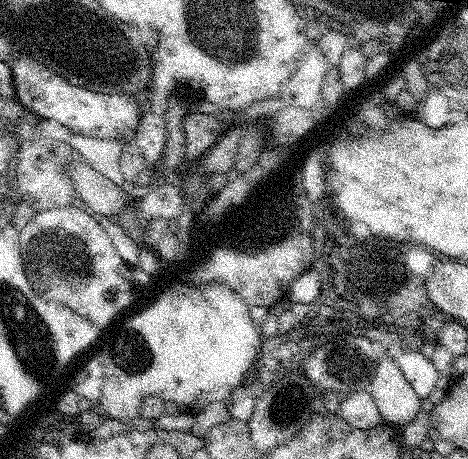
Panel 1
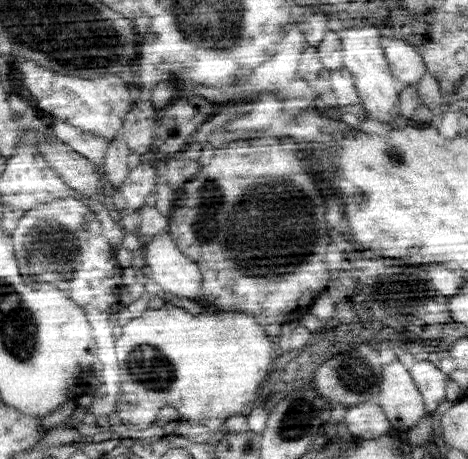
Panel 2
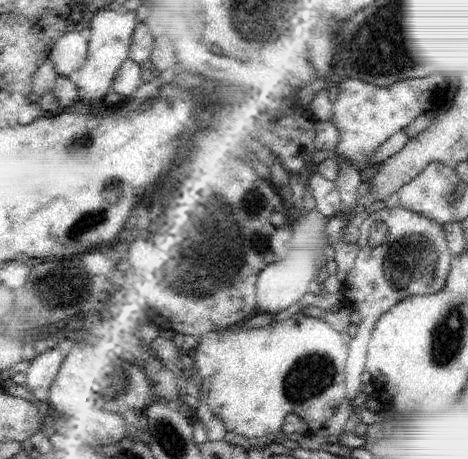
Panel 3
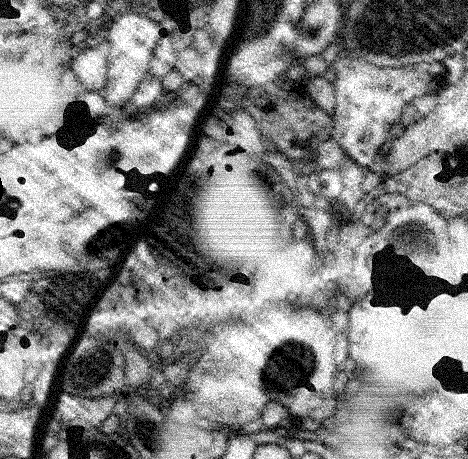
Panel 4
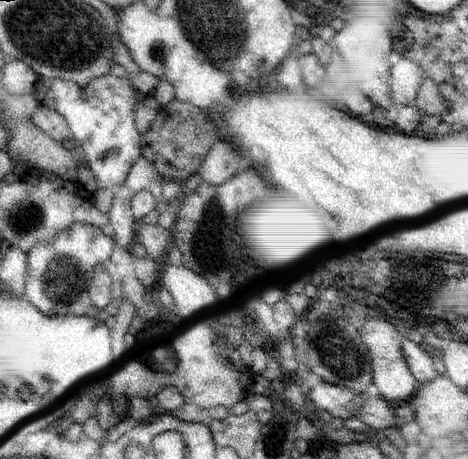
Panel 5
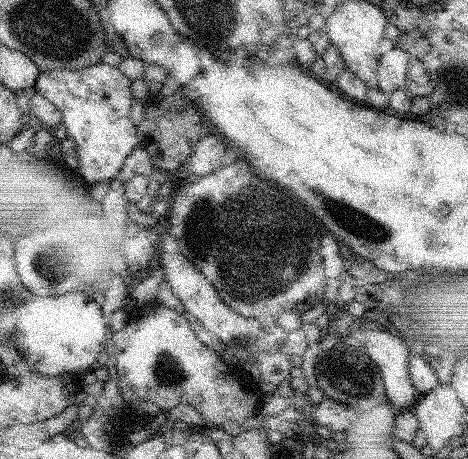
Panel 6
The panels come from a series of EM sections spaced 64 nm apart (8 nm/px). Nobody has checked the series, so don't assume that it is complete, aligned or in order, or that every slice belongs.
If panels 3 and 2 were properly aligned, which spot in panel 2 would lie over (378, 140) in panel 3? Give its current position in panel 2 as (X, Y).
(85, 131)

